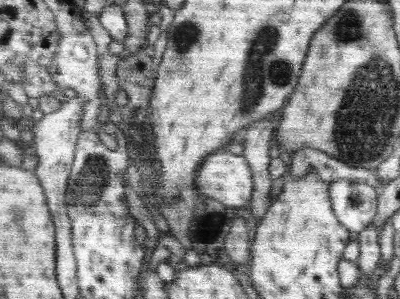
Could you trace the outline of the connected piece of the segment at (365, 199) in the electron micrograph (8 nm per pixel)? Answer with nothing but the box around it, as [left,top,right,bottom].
[330,179,378,233]

